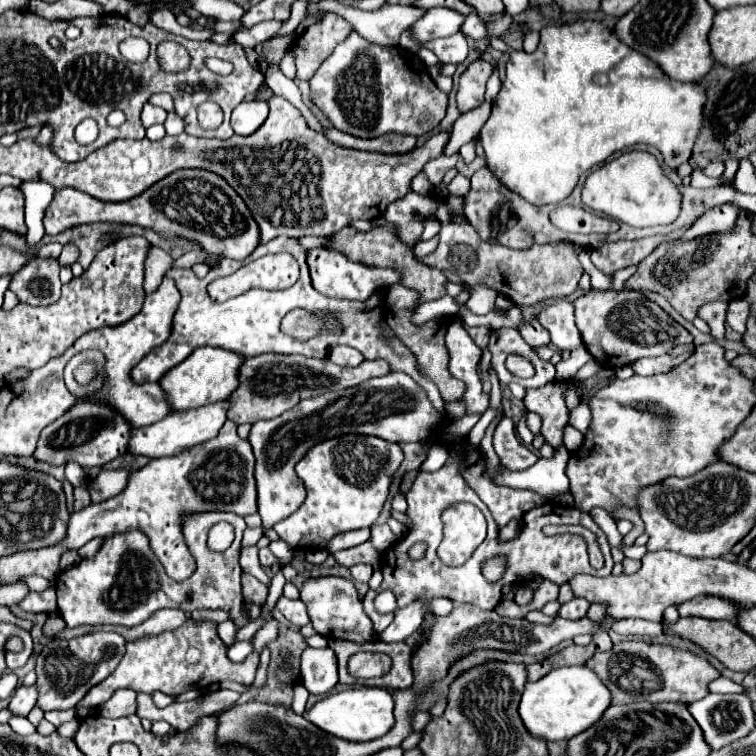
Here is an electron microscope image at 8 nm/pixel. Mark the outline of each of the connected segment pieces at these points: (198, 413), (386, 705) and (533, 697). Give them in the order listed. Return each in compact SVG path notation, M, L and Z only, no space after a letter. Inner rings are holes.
M227 402L209 404L203 408L195 408L191 412L171 412L169 416L165 416L163 420L151 424L151 426L133 428L129 442L127 442L127 450L135 456L147 456L147 458L177 456L183 450L189 450L195 444L201 444L201 442L213 438L219 432L219 428L225 424L225 420L227 420L225 414L227 414Z
M349 688L335 692L313 704L301 714L305 720L321 728L323 732L349 742L367 742L383 736L393 724L393 698L383 688Z
M585 666L555 668L537 682L527 682L519 700L519 718L533 738L569 740L595 724L609 706L609 692L603 682Z

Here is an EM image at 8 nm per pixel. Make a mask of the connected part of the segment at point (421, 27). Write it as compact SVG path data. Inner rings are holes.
M435 8L435 10L427 10L423 18L411 24L409 32L415 42L425 44L429 40L451 36L459 32L459 26L463 24L463 20L465 18L459 16L459 12L451 12L447 8Z

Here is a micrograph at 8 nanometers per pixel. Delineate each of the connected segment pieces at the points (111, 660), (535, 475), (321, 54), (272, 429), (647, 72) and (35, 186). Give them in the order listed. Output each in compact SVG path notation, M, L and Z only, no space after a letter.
M95 632L85 634L73 640L51 640L43 646L37 656L37 708L47 710L67 710L87 694L89 688L105 680L105 674L111 674L113 668L121 662L125 654L125 640L115 632Z
M499 418L487 428L487 432L485 432L483 440L481 440L480 443L480 450L485 457L485 460L487 460L487 472L489 472L491 480L493 480L495 484L499 484L499 486L529 489L533 490L533 492L537 490L539 494L543 494L543 496L545 496L547 500L551 500L551 502L553 502L557 496L569 494L569 480L567 480L567 476L565 476L565 464L567 464L567 460L569 460L569 452L567 452L567 448L561 446L561 450L555 450L555 456L553 456L551 460L541 458L535 466L531 466L531 468L527 468L527 470L523 470L523 472L513 472L513 470L505 468L505 466L501 464L501 460L499 460L499 456L495 453L492 445L493 428L497 426L497 422L499 422Z
M327 12L323 20L297 36L291 44L297 64L297 78L309 80L323 64L323 60L327 60L327 56L335 50L335 46L341 44L351 32L353 26L343 16Z
M389 372L387 376L371 378L355 388L307 398L277 418L255 422L249 432L249 442L257 458L257 512L263 520L263 528L273 528L275 522L303 504L305 486L295 474L295 464L315 444L343 434L377 436L387 442L421 442L427 436L437 436L437 428L437 412L425 392L401 372Z
M587 20L547 26L541 30L541 42L535 52L511 52L507 76L479 138L485 148L485 166L505 188L517 192L533 206L559 204L573 192L583 172L633 144L657 146L665 166L679 168L691 156L695 136L699 134L701 108L703 88L699 84L667 80L647 56L627 48L601 22Z
M23 182L21 192L25 194L25 222L27 222L27 254L35 250L35 246L41 242L45 230L43 230L43 210L51 204L57 190L47 182Z

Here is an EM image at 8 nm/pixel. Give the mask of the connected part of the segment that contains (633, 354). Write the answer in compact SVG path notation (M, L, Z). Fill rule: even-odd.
M595 290L573 300L575 322L589 354L605 368L617 368L643 356L661 356L671 346L689 344L693 336L661 306L637 290Z

